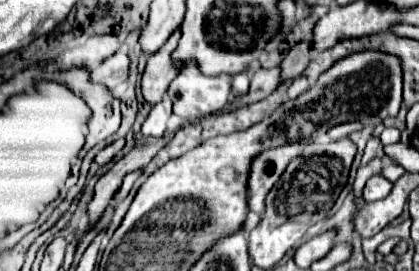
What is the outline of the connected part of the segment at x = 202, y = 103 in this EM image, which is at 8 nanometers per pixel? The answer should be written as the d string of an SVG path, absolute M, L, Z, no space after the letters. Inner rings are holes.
M186 61L180 75L170 83L168 97L174 103L174 115L184 121L194 121L222 109L230 101L232 77L208 77L198 69L198 63ZM182 93L182 107L176 107ZM182 111L182 113L180 113Z

